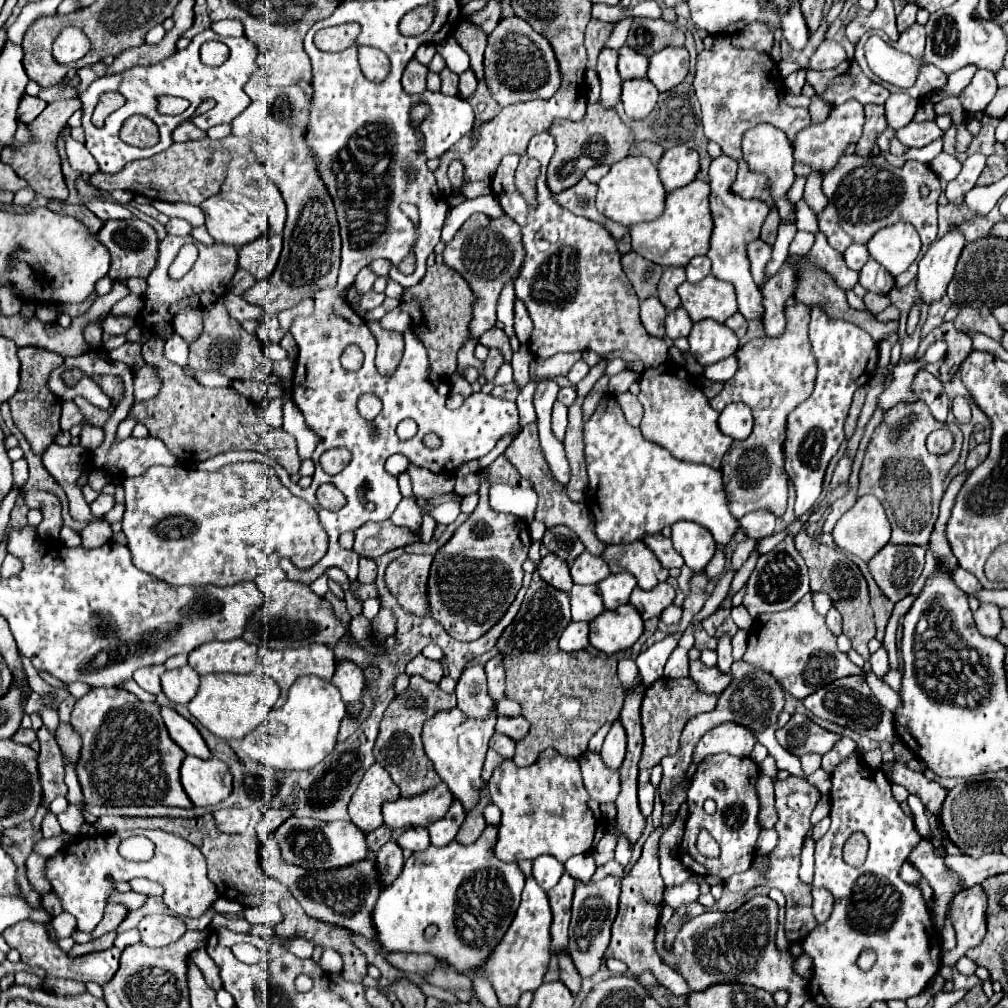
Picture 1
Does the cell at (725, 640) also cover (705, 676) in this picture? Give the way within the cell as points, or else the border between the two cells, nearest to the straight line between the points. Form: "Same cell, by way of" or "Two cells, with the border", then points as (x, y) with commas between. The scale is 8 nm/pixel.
Two cells, with the border (716, 666), (722, 673), (731, 672)

